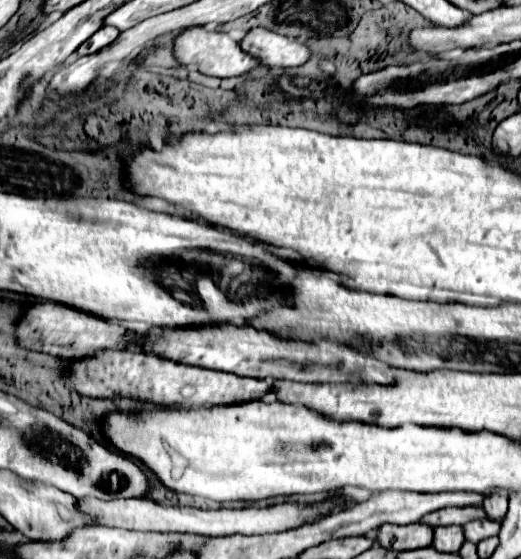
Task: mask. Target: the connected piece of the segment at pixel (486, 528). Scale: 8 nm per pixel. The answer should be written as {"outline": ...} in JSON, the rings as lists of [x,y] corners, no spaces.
{"outline":[[[474,519],[474,521],[466,523],[466,525],[462,525],[462,529],[464,529],[466,541],[478,543],[478,541],[482,541],[486,537],[496,535],[500,531],[500,525],[494,525],[494,521],[490,521],[490,519]]]}

